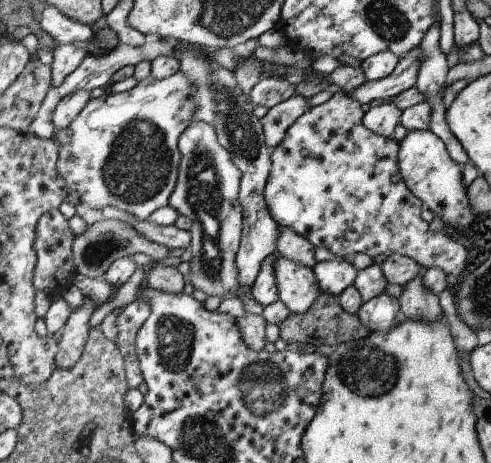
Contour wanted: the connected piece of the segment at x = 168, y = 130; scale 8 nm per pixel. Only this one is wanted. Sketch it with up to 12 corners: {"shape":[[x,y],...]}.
{"shape":[[180,70],[52,136],[66,202],[168,205],[196,90]]}

